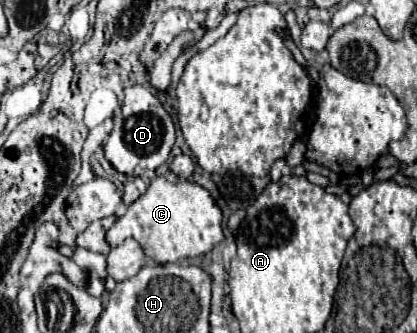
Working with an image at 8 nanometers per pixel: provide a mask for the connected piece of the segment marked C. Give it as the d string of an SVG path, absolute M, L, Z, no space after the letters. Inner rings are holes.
M157 176L151 180L147 192L129 204L125 214L119 216L105 234L111 248L119 246L125 238L137 240L145 256L159 264L201 256L223 242L221 210L215 206L215 200L205 188L189 180L179 180L173 184L165 176Z

